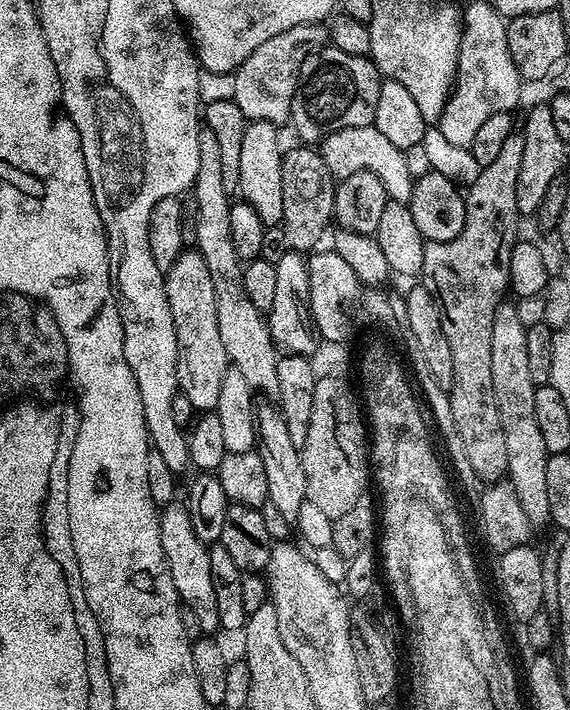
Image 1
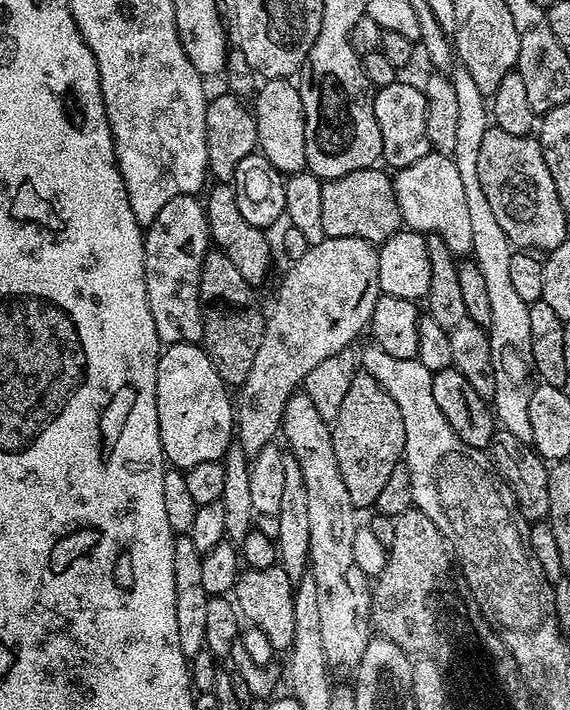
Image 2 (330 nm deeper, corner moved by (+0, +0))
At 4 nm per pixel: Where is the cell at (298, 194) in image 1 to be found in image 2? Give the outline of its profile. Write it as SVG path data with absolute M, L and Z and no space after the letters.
M383 167L354 170L350 174L342 174L342 178L323 181L322 230L325 237L362 238L379 246L386 238L401 231L401 228L402 221L392 176Z

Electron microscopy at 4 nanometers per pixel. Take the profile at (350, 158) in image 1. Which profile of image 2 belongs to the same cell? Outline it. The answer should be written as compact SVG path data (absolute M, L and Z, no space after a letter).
M429 150L426 158L418 158L414 166L395 169L392 185L398 198L400 219L411 231L441 236L457 258L471 253L470 206L466 206L465 188L453 157Z

